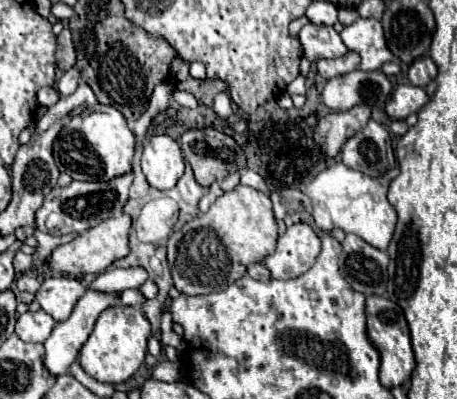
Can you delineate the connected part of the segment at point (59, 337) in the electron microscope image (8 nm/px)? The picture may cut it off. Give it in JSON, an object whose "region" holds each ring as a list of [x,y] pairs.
{"region":[[[86,289],[86,293],[82,295],[82,299],[76,303],[72,315],[70,315],[66,321],[60,321],[60,323],[54,325],[52,335],[50,335],[50,337],[46,339],[46,343],[44,343],[44,347],[46,347],[44,367],[48,369],[50,377],[56,377],[56,375],[68,373],[72,361],[78,357],[82,345],[84,345],[86,339],[90,337],[90,333],[92,333],[92,329],[94,329],[94,323],[96,323],[98,315],[100,315],[106,307],[112,307],[112,305],[118,305],[118,293],[104,295],[104,293],[96,293],[96,291]]]}

